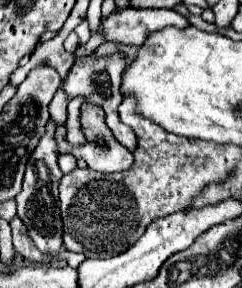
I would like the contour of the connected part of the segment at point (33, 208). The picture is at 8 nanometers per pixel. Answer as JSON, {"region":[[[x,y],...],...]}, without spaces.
{"region":[[[48,120],[46,124],[46,134],[40,138],[40,144],[32,152],[26,172],[24,172],[24,184],[20,194],[16,196],[16,206],[18,206],[18,218],[24,222],[28,228],[28,234],[36,248],[40,248],[46,254],[54,254],[62,248],[62,220],[60,220],[60,202],[58,202],[58,182],[60,182],[60,168],[58,168],[58,152],[56,144],[52,140],[56,130],[56,122]]]}

